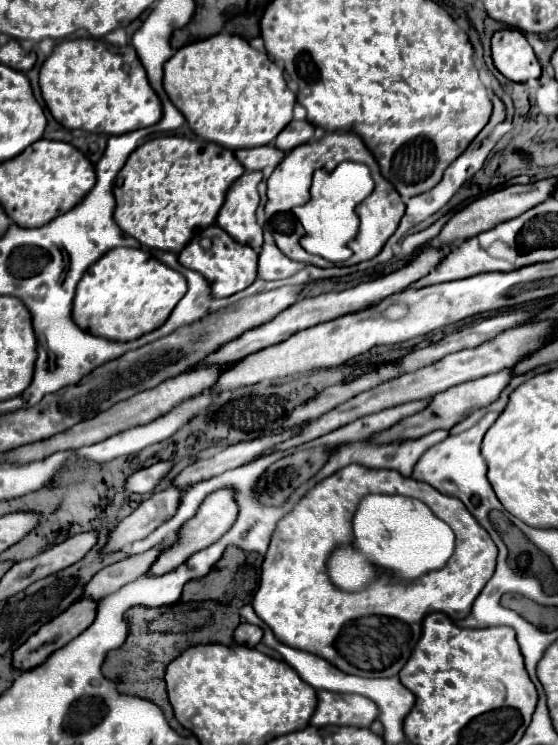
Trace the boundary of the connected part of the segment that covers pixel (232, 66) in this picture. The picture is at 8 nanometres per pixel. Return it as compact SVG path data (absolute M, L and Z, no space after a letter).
M222 30L207 40L179 48L165 64L165 92L181 110L191 130L199 138L229 150L257 148L273 142L293 120L293 106L297 102L275 58L257 52L250 41Z

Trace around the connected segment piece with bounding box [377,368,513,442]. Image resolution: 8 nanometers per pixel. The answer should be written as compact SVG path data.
M505 368L505 370L501 370L497 374L489 374L489 376L483 376L483 378L477 378L477 380L469 380L469 382L457 384L457 386L445 390L445 392L439 392L437 396L431 398L431 404L423 412L401 420L397 426L389 428L387 432L381 432L377 436L377 440L379 442L393 442L393 440L401 440L401 438L419 438L419 436L423 436L423 434L427 434L431 430L437 430L437 428L451 430L457 422L465 420L465 416L469 416L473 410L495 402L499 398L501 390L511 382L511 378L513 378L511 368Z

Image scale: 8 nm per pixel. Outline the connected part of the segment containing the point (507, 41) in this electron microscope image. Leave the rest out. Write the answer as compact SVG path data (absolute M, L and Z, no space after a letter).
M503 28L493 34L493 62L511 82L527 82L541 76L541 66L521 30Z

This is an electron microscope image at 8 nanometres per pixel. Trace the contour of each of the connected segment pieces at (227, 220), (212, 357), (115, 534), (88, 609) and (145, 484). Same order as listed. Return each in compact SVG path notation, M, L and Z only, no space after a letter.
M245 172L241 180L229 188L229 196L217 216L217 226L225 228L239 244L249 244L255 252L259 252L263 244L263 230L255 218L259 206L257 186L261 178L261 172Z
M421 252L421 256L409 264L409 268L401 268L397 272L391 272L389 276L383 276L381 280L371 280L369 284L361 284L357 288L349 288L345 292L331 292L331 294L325 294L325 296L315 296L313 300L301 300L297 304L293 304L291 308L287 308L285 312L279 312L273 320L261 324L261 326L255 326L255 328L249 328L243 336L239 336L237 340L229 340L225 342L221 348L217 348L215 352L211 352L201 364L203 366L209 366L209 364L229 364L229 362L237 362L253 352L259 352L261 348L265 346L273 346L273 344L279 344L283 340L287 340L289 336L305 330L305 328L311 328L315 324L321 324L321 322L329 322L333 318L339 318L343 314L349 314L349 312L357 312L361 308L369 308L377 302L381 302L383 298L391 296L393 292L399 292L401 288L409 286L413 280L419 280L421 276L425 276L425 272L429 272L429 268L433 268L433 264L437 264L437 260L441 260L443 254L441 252Z
M173 484L165 488L163 492L155 492L149 500L141 502L139 508L123 518L119 526L109 534L109 542L105 550L121 550L133 544L133 540L145 538L149 532L159 528L163 522L173 518L175 510L179 508L181 502L181 490L175 488Z
M81 598L71 604L63 614L53 618L49 624L43 624L27 642L13 652L13 666L17 670L35 668L49 654L65 646L69 640L79 636L85 628L89 628L97 614L97 600Z
M159 460L157 464L137 470L133 476L129 476L127 480L127 488L129 492L153 492L153 488L171 472L171 468L175 466L175 460Z

